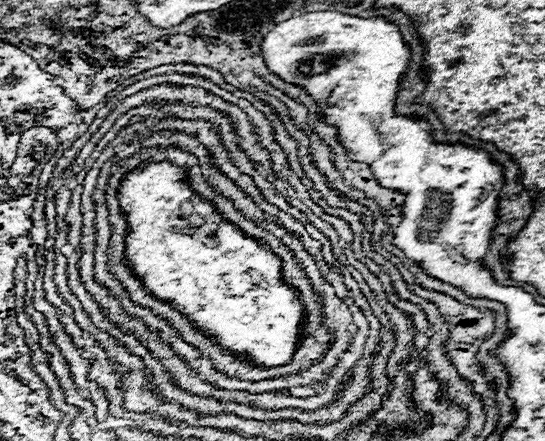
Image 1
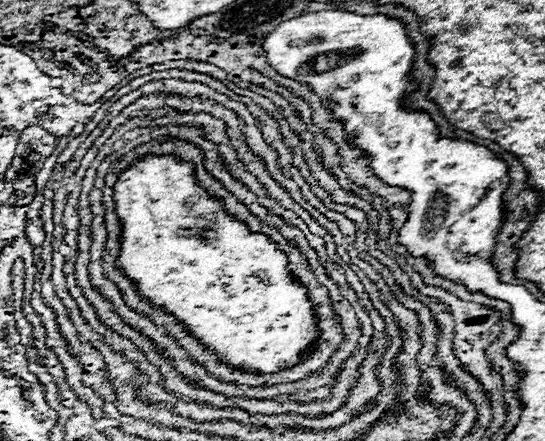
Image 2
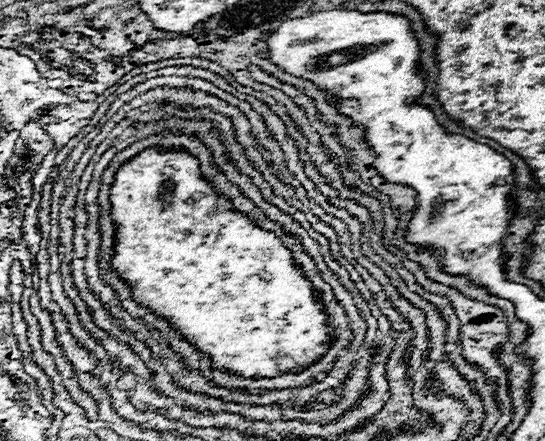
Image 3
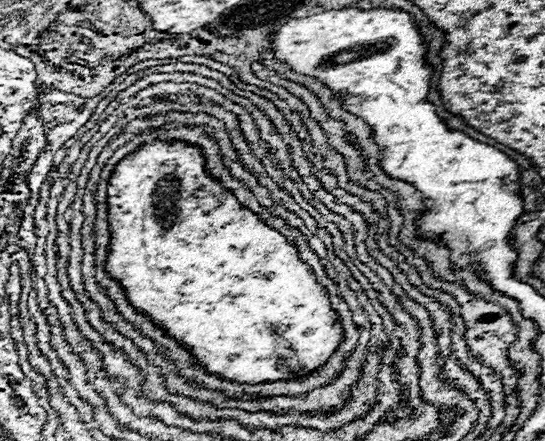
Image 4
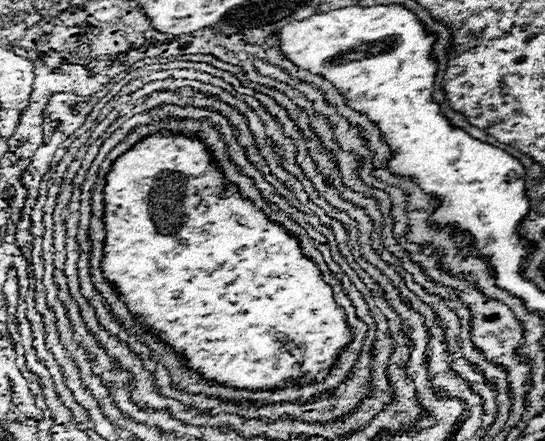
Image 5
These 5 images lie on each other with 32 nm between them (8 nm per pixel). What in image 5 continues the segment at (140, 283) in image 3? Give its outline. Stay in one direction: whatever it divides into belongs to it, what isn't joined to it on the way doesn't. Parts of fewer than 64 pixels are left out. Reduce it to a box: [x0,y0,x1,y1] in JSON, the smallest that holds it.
[102,132,352,390]

